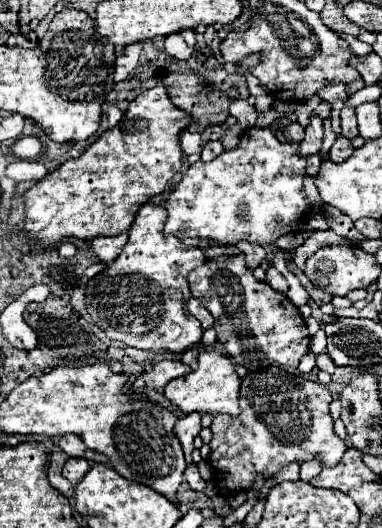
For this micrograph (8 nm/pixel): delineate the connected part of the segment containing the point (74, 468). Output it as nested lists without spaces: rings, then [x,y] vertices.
[[[69,458],[63,466],[63,478],[67,478],[71,484],[77,484],[79,478],[89,470],[89,462],[85,458]]]

